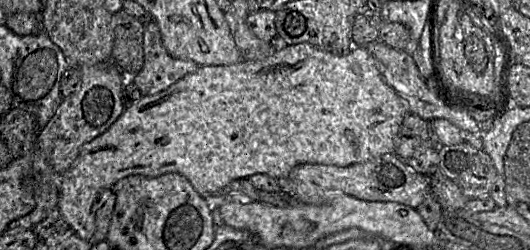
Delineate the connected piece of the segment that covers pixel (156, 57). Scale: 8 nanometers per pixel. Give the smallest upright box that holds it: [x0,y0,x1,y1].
[130,21,198,96]

